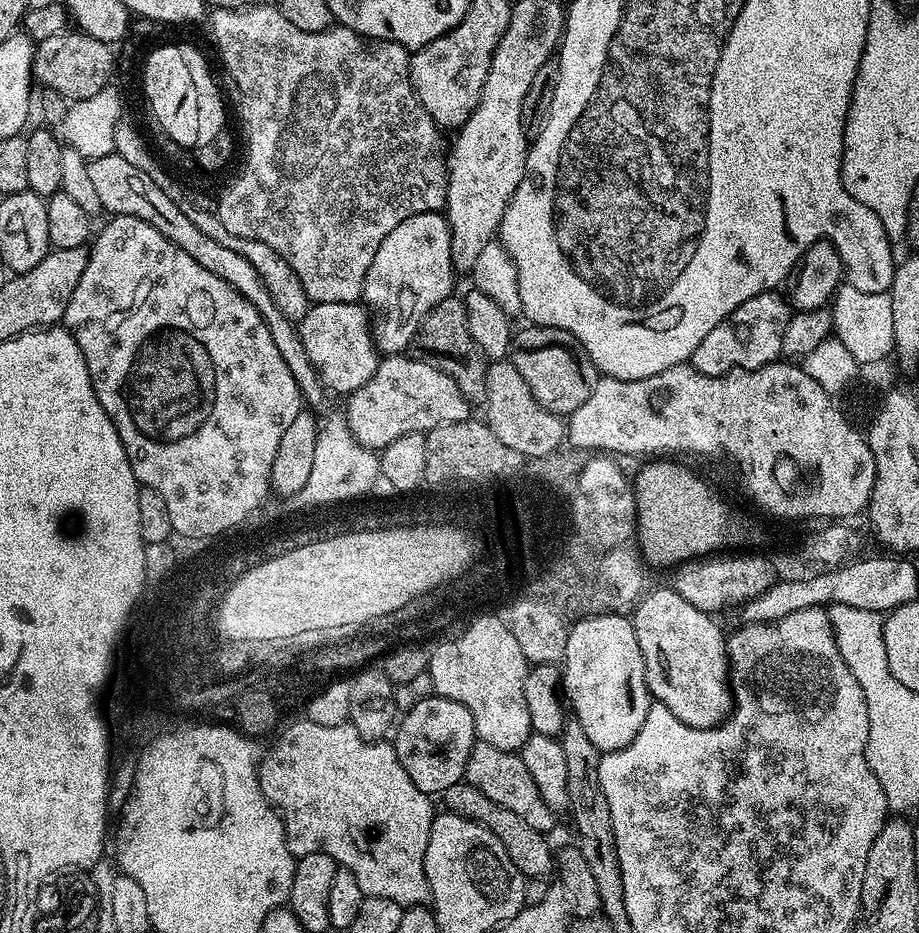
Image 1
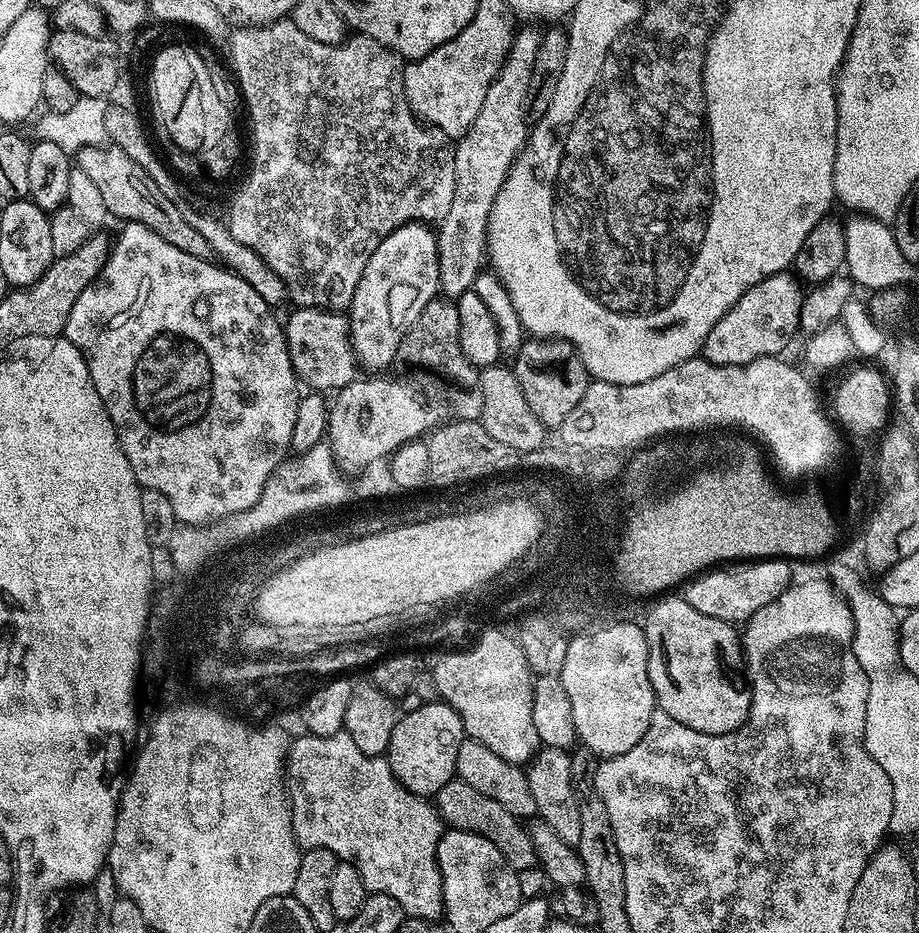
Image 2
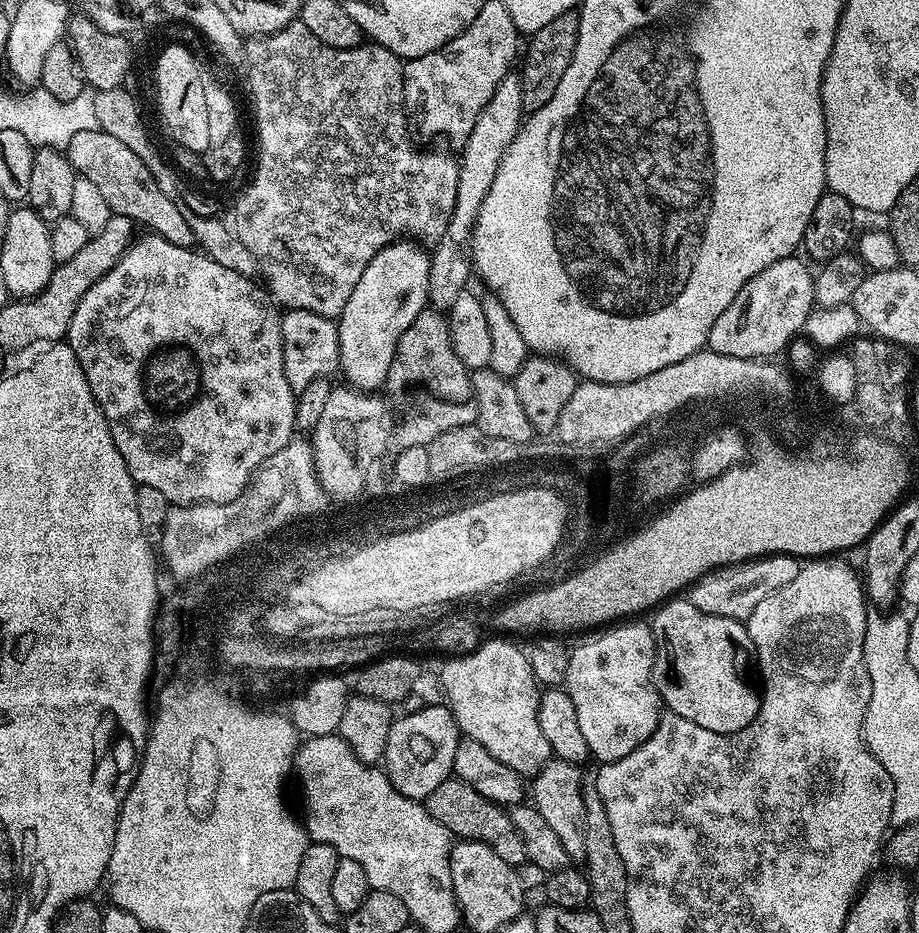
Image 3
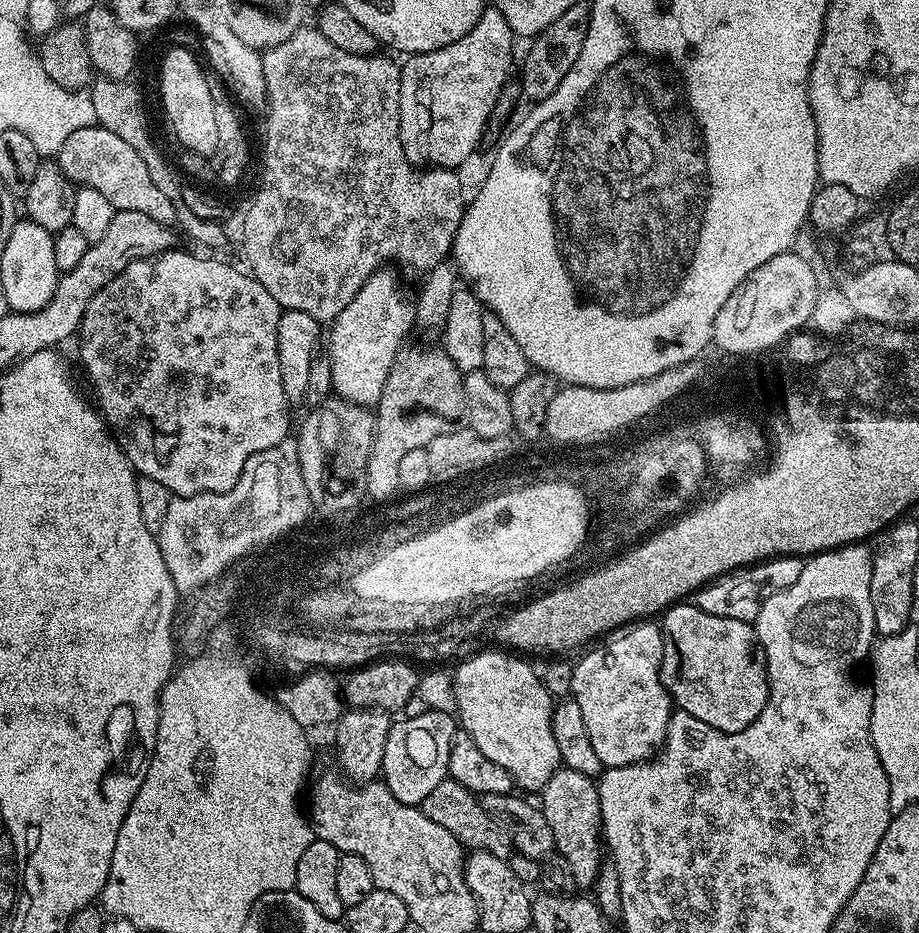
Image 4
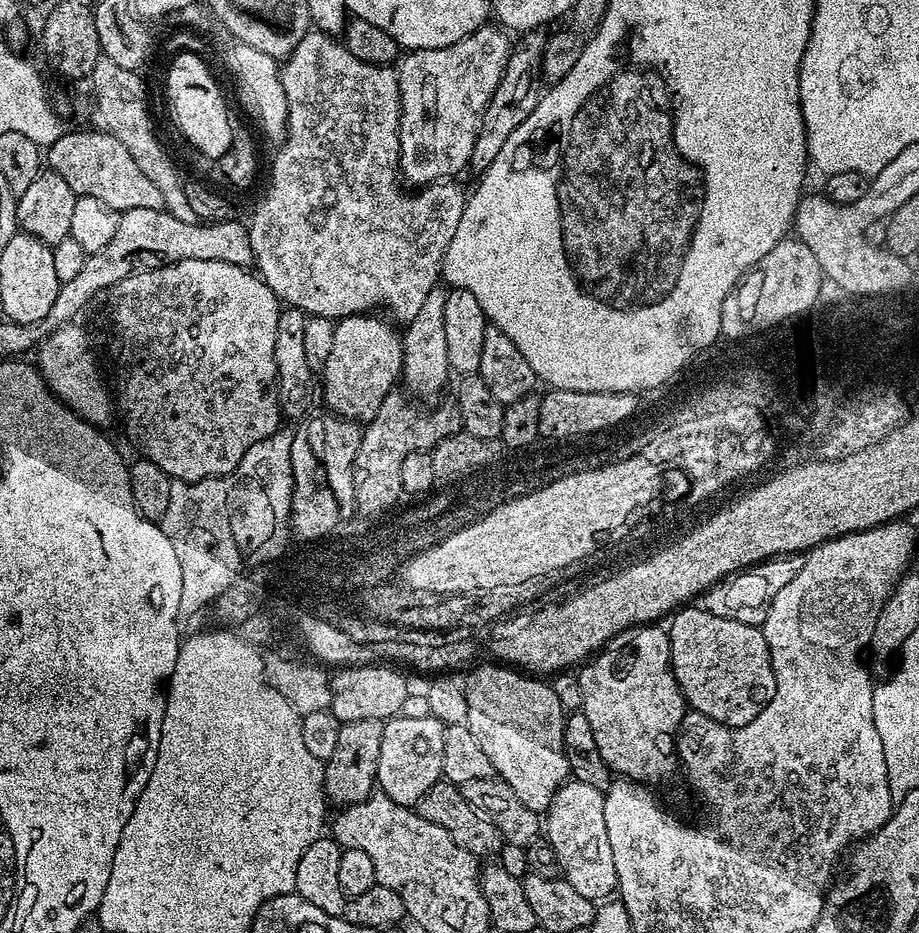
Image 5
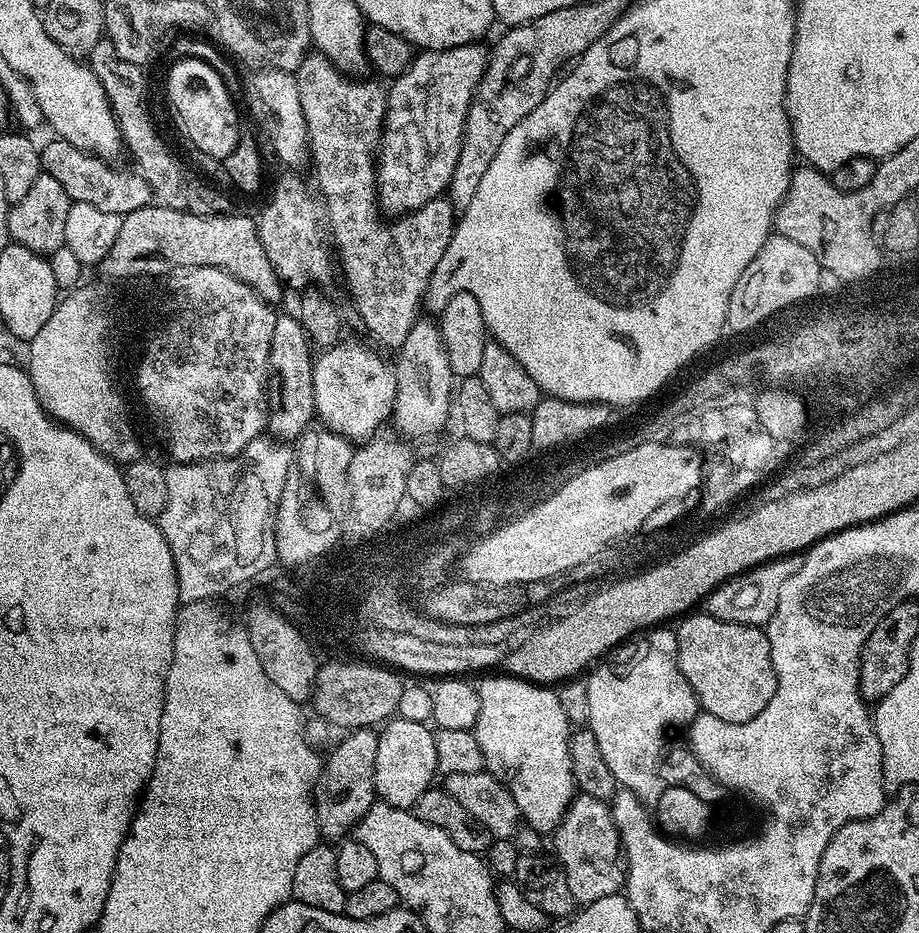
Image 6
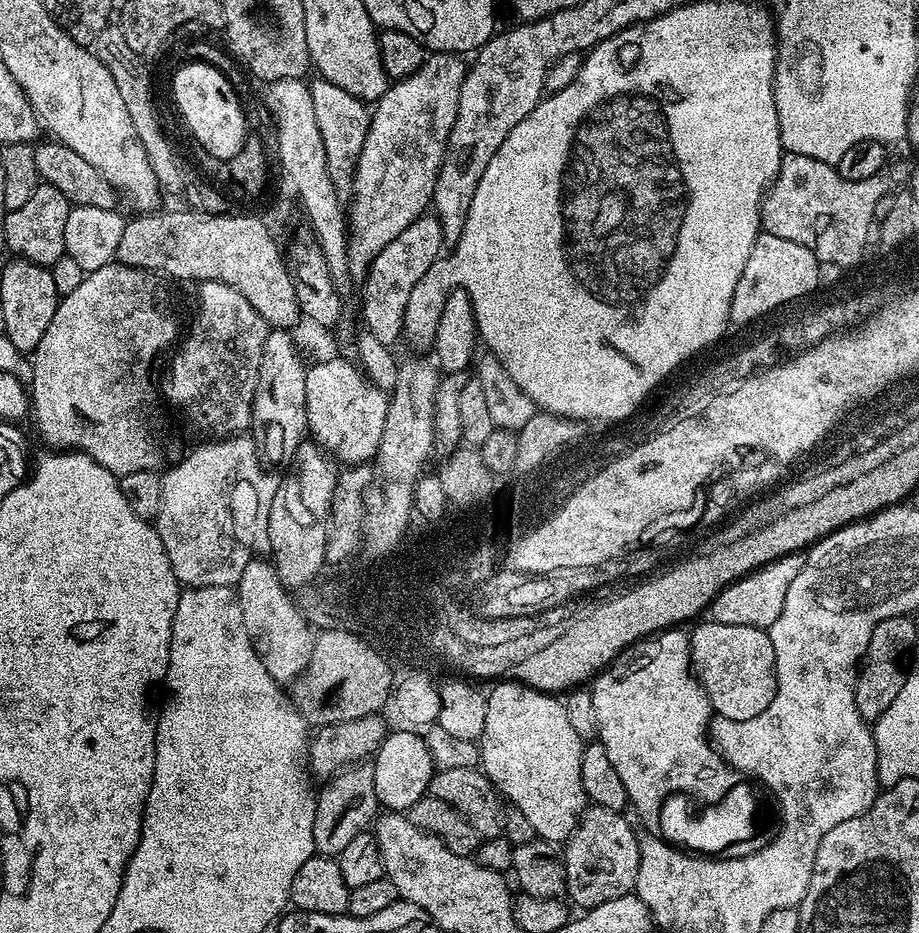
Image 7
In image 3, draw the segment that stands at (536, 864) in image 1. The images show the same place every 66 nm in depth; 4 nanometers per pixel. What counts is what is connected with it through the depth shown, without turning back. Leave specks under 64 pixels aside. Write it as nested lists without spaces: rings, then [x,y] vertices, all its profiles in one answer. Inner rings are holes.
[[[449,778],[444,780],[442,786],[438,786],[438,790],[434,790],[434,794],[426,797],[422,803],[430,818],[446,826],[446,830],[451,832],[453,837],[482,842],[490,846],[498,854],[498,858],[502,858],[502,862],[507,864],[515,866],[524,863],[526,859],[524,843],[518,830],[514,830],[511,815],[501,805],[482,798],[482,794],[474,790],[474,786],[466,786],[466,782]]]

